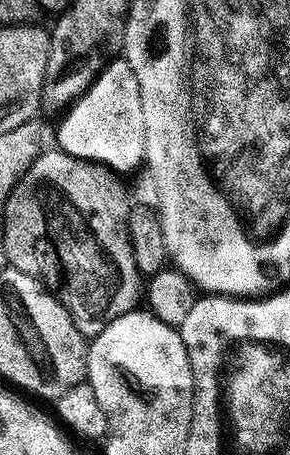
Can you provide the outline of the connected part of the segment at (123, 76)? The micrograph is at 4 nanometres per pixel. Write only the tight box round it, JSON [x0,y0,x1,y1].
[56,57,145,172]

